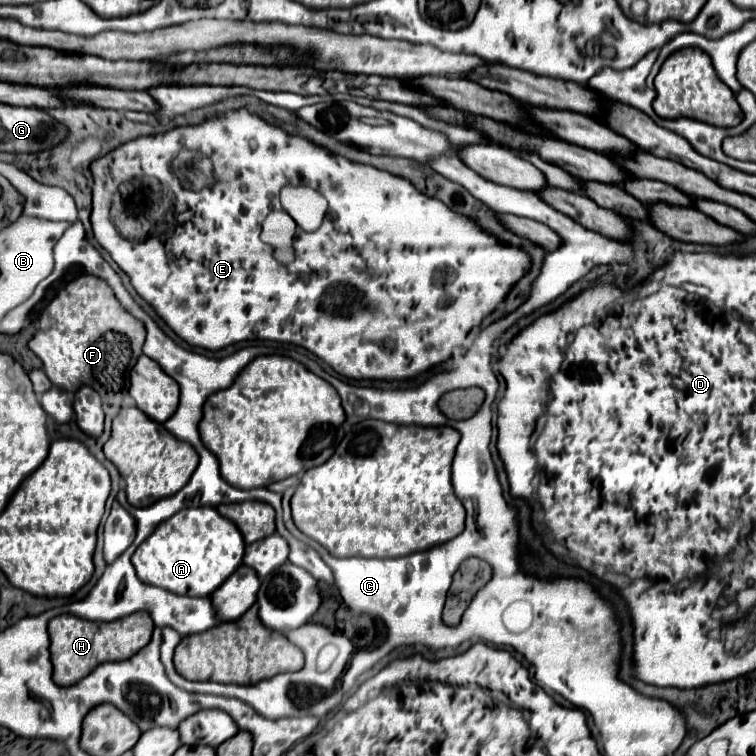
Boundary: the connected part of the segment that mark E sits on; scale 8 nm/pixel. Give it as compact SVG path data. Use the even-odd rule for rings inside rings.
M246 108L240 110L228 110L222 114L216 114L212 118L206 118L204 122L196 124L196 126L178 126L172 128L164 134L154 134L154 136L140 136L134 138L130 142L120 144L118 148L114 148L112 152L108 152L106 156L102 156L98 160L100 164L96 164L96 160L90 164L92 172L94 172L94 186L92 186L92 230L94 230L94 238L98 240L98 244L112 256L112 260L130 276L130 282L134 286L134 290L156 310L156 314L190 346L200 346L206 350L222 350L230 344L236 342L244 342L244 340L272 340L272 342L286 342L286 344L296 344L302 346L306 350L310 350L312 354L316 354L320 360L324 360L328 366L332 366L338 374L346 376L346 378L354 378L354 380L406 380L406 378L414 378L426 370L430 370L436 364L442 364L446 360L450 360L454 356L454 350L460 348L462 340L468 336L468 332L472 328L478 328L482 324L482 320L496 310L496 306L500 302L504 302L504 298L508 296L508 292L512 290L512 286L530 272L532 268L532 260L530 254L514 244L502 244L500 240L496 240L492 234L488 234L484 228L478 226L478 222L470 216L458 214L454 210L450 210L444 202L440 202L438 198L430 198L426 194L422 194L418 188L412 186L412 182L408 182L402 176L394 176L386 170L378 170L370 164L360 164L360 162L352 162L340 154L332 154L330 150L310 142L304 136L292 136L286 134L284 128L274 126L266 120L262 120L258 114L248 112ZM182 148L188 150L198 150L204 156L208 156L212 160L212 176L214 176L214 184L210 188L202 188L200 192L194 190L186 190L180 186L180 180L174 176L172 172L172 160L178 156L178 152ZM114 170L124 170L126 174L144 174L144 176L156 176L162 184L168 184L170 190L176 196L176 222L178 226L174 228L174 234L168 236L166 240L148 240L148 242L130 242L126 238L122 238L116 228L112 226L112 222L108 220L108 210L110 210L110 200L112 194L116 192L116 184L114 184ZM286 184L308 184L310 188L318 190L330 204L328 208L328 222L324 222L316 232L308 234L304 230L298 230L294 240L302 240L302 248L294 248L296 250L296 258L292 264L282 266L276 258L274 258L274 248L264 244L260 239L260 224L270 212L273 211L272 202L280 202L278 192L282 186ZM330 288L330 308L322 308L324 296L328 294ZM368 304L376 304L378 312L364 312L368 310Z

